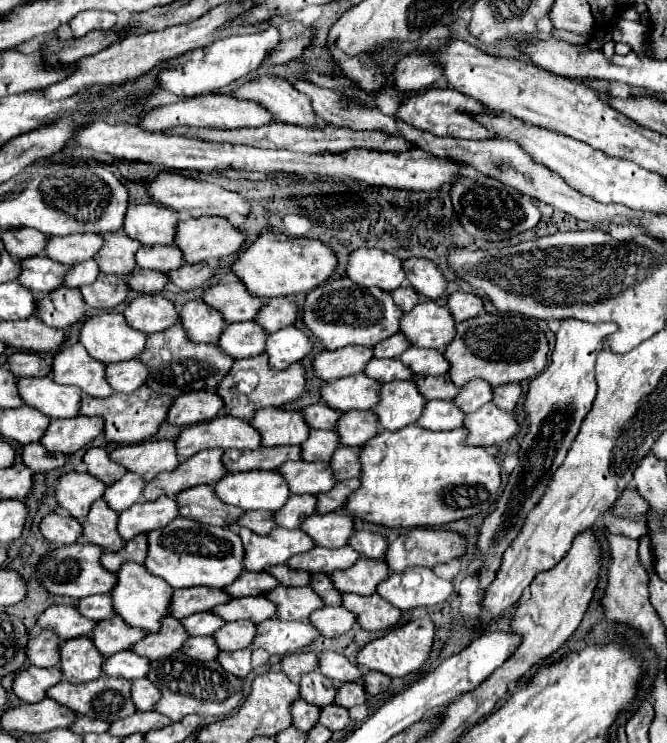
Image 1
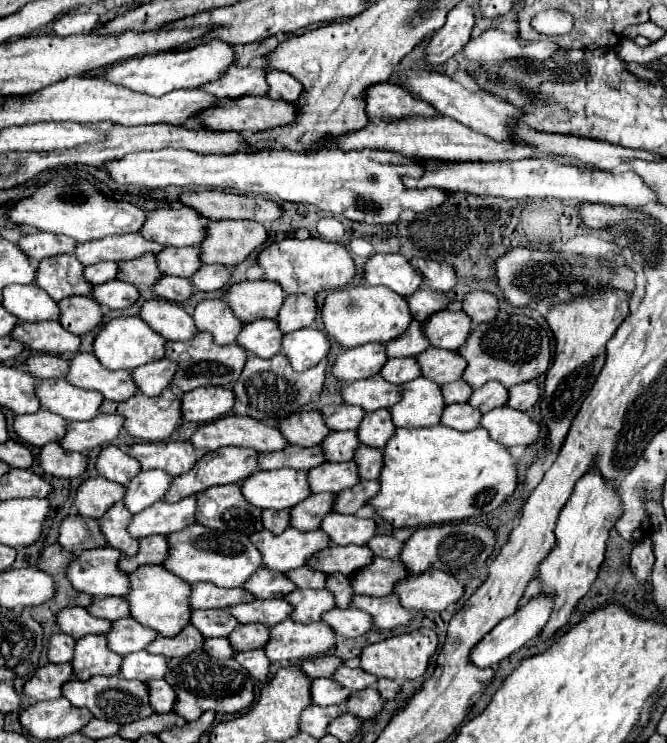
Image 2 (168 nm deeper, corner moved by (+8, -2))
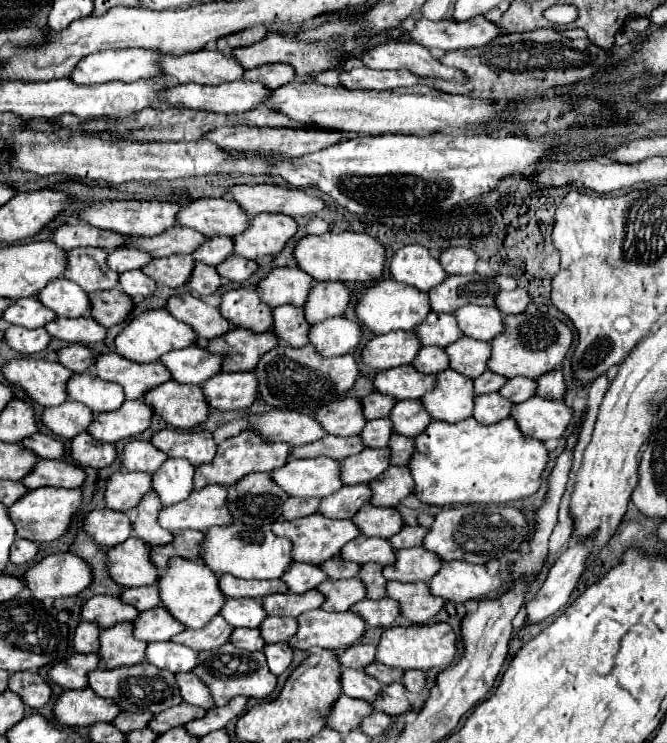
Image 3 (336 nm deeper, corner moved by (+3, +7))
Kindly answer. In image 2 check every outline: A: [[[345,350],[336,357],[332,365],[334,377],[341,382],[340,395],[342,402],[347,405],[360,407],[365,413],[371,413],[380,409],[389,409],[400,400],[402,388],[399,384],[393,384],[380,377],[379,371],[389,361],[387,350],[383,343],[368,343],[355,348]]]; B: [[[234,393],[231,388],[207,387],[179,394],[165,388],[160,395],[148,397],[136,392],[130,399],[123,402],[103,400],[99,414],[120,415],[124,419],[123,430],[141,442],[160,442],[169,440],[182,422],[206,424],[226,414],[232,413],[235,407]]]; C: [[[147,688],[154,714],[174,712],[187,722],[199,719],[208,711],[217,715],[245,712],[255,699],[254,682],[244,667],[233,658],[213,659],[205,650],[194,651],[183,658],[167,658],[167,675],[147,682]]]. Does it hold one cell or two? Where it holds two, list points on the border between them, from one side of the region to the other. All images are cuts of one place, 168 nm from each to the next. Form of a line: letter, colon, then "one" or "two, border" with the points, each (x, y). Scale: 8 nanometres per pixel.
A: two, border (378, 374), (360, 378), (342, 383)
B: two, border (183, 394), (180, 400), (180, 416), (183, 421)
C: two, border (162, 679), (171, 686), (175, 694), (173, 711)

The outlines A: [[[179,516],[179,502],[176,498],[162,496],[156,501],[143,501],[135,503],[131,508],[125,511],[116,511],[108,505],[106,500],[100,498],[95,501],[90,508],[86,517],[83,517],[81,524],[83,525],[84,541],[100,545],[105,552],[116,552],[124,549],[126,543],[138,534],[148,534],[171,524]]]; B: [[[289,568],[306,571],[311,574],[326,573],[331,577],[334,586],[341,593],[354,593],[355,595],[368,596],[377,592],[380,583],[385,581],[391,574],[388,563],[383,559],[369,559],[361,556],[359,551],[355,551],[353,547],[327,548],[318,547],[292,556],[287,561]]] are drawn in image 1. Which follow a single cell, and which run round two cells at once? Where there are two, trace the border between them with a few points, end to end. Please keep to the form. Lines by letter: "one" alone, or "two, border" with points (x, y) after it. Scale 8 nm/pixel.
A: two, border (119, 512), (116, 529), (127, 541)
B: two, border (361, 556), (349, 568), (335, 570), (329, 575)

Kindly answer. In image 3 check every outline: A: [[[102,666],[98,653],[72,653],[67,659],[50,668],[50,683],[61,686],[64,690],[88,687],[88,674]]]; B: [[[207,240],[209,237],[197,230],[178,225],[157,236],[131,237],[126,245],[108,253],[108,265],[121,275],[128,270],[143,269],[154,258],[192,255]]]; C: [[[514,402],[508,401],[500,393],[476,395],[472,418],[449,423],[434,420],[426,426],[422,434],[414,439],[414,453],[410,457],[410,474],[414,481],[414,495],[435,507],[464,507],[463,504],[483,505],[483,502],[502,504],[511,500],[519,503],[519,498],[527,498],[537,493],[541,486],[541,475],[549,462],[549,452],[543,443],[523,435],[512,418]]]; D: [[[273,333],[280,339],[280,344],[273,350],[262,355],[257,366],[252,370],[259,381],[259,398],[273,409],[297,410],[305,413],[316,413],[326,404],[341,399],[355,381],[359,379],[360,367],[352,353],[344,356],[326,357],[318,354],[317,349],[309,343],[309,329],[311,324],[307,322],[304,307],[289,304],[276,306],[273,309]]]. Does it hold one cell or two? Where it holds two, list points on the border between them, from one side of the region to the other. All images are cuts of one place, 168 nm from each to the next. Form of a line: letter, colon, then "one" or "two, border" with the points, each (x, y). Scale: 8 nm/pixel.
A: one
B: two, border (126, 245), (134, 245), (140, 249), (145, 249), (154, 257)
C: two, border (472, 417), (478, 422), (485, 424), (511, 417)
D: two, border (281, 342), (295, 347), (309, 343)

